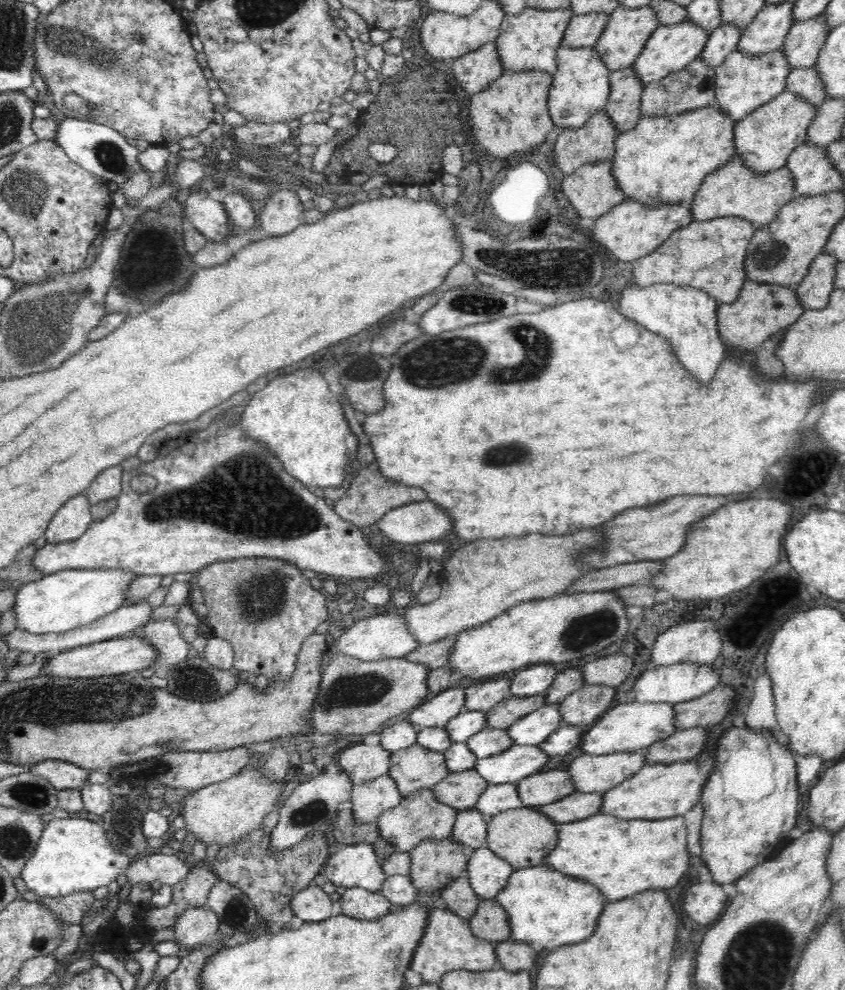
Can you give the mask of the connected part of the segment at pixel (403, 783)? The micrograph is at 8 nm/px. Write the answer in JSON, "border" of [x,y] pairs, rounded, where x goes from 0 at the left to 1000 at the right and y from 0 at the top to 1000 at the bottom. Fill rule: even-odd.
{"border":[[[492,752],[465,760],[463,762],[463,773],[458,781],[466,787],[477,805],[492,798],[510,797],[533,782],[523,760],[507,758]]]}

